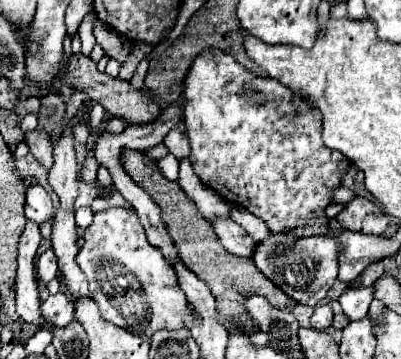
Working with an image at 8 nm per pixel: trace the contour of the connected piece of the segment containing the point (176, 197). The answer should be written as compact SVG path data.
M124 151L122 163L124 163L126 173L134 179L134 183L140 185L160 205L162 217L168 225L168 233L176 243L176 249L180 253L182 263L210 287L212 295L216 297L216 309L224 317L232 319L240 329L246 331L246 325L254 325L254 321L246 315L246 307L244 307L246 297L262 295L276 309L292 309L296 305L294 299L290 299L268 277L264 277L260 271L256 271L256 267L250 259L236 257L236 255L230 255L228 251L224 251L224 247L216 239L216 233L210 227L210 223L202 217L202 213L198 213L198 207L194 205L194 201L190 201L186 197L186 193L182 191L182 187L176 181L168 181L158 171L154 159L148 159L140 151Z

